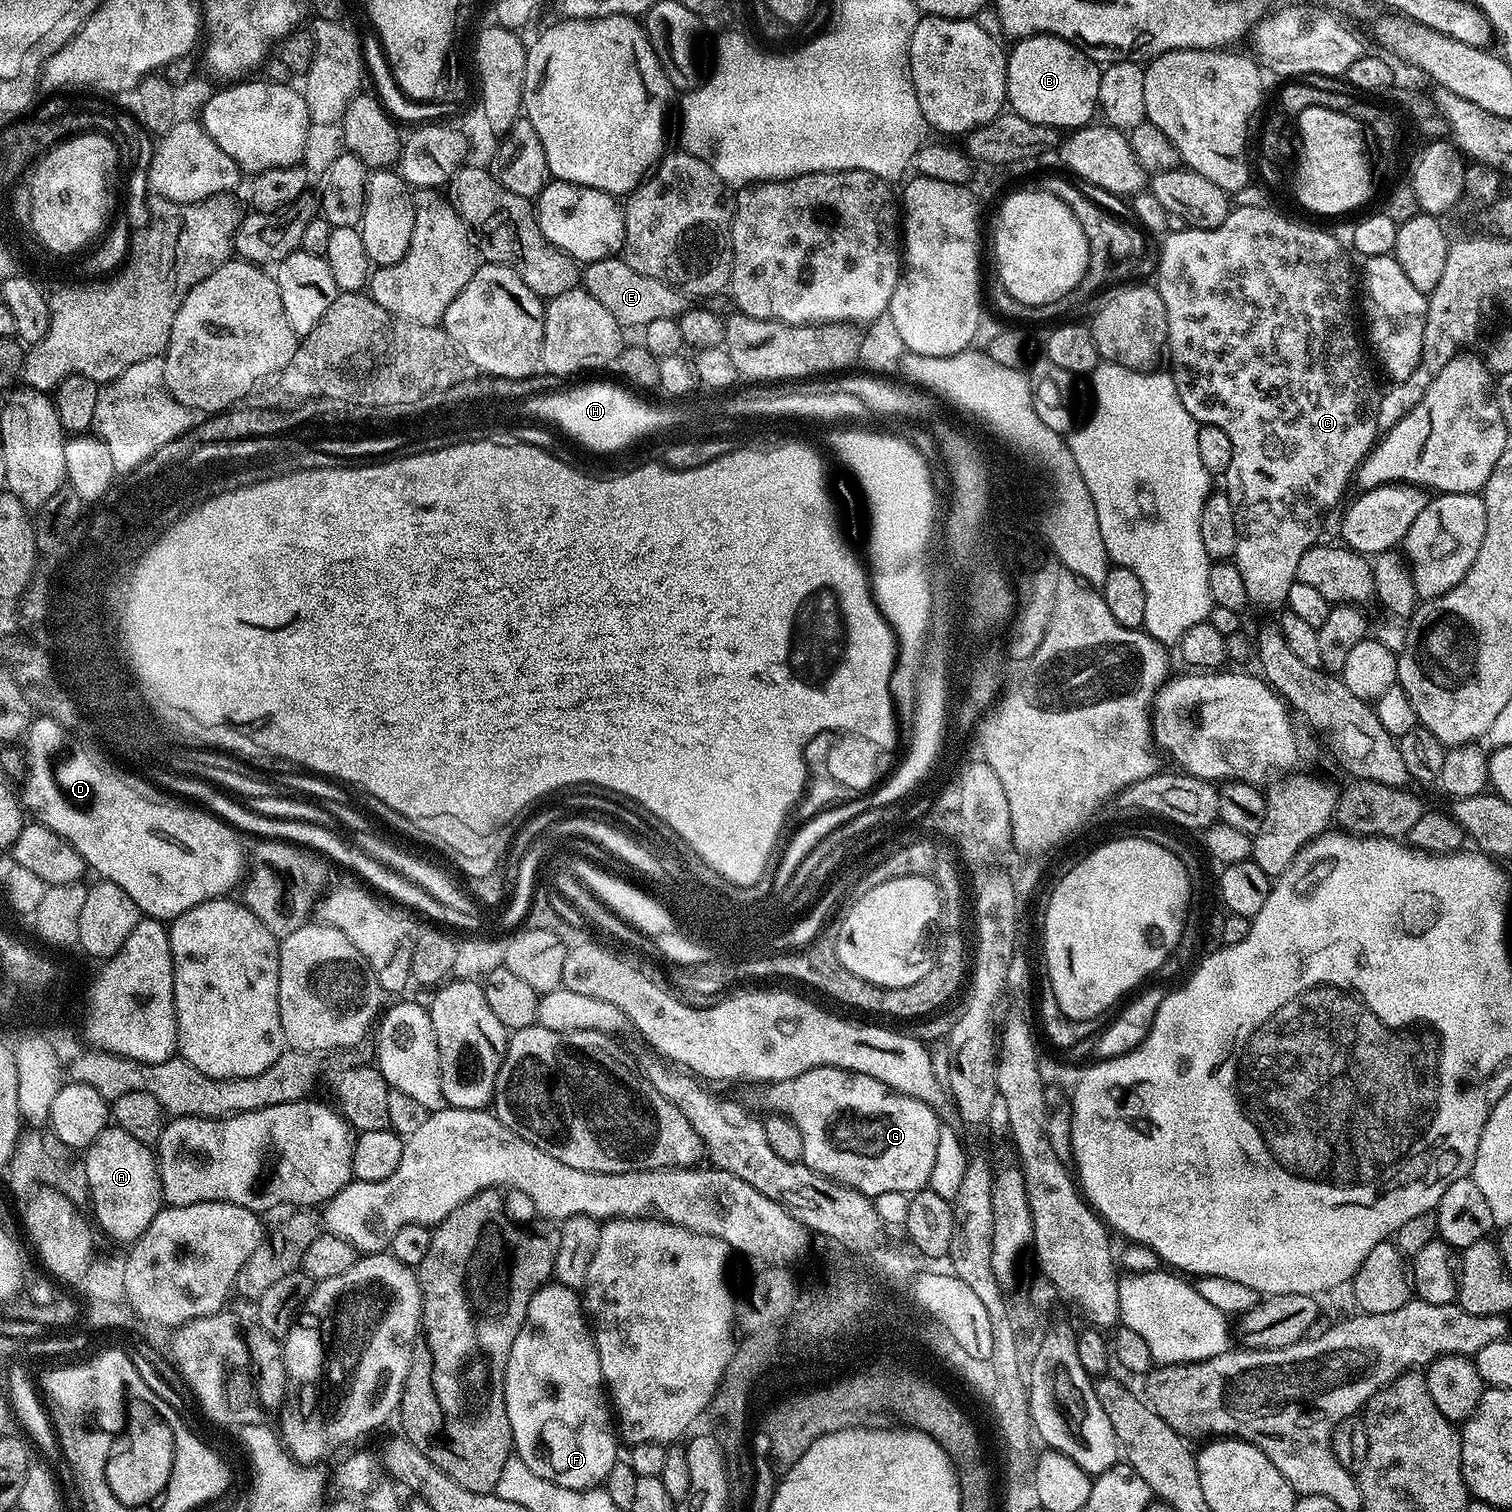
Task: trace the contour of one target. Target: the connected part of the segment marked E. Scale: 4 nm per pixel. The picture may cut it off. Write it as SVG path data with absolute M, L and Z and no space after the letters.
M609 258L606 260L593 260L585 263L582 268L582 287L625 329L636 328L643 330L650 322L658 318L675 320L686 311L686 297L683 292L672 288L666 282L658 282L658 278L650 278L646 274L638 274L625 262L623 258Z

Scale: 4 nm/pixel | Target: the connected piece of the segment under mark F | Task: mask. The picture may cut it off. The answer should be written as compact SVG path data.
M549 1282L532 1293L531 1298L528 1299L528 1309L524 1315L524 1325L518 1330L510 1350L510 1358L504 1375L504 1397L506 1398L506 1414L510 1418L515 1455L522 1462L526 1462L526 1466L530 1466L530 1470L534 1470L534 1474L538 1474L538 1478L546 1478L558 1486L566 1486L567 1488L595 1488L607 1481L610 1470L618 1463L618 1456L616 1456L618 1436L614 1431L614 1416L610 1411L609 1401L606 1399L606 1385L604 1376L600 1373L594 1333L586 1319L586 1312L582 1307L582 1300L577 1289L567 1288L565 1284L559 1282Z

